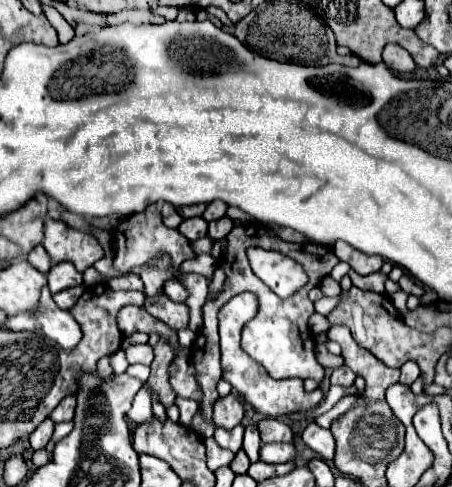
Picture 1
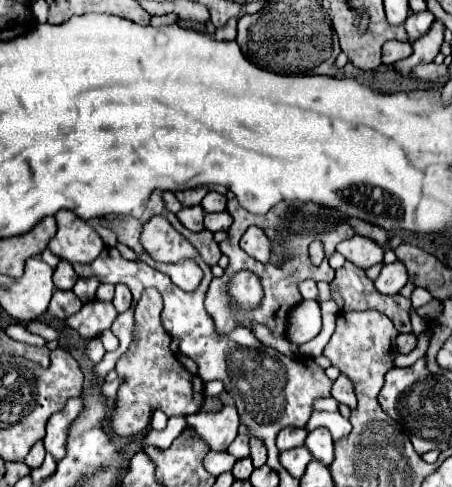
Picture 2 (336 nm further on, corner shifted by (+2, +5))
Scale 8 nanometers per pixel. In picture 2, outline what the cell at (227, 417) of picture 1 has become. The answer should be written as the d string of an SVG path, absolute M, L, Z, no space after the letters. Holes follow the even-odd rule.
M224 405L216 413L198 411L194 415L188 415L186 421L192 429L200 433L200 437L204 437L210 449L216 449L216 451L228 449L228 445L238 435L238 425L240 425L234 405Z

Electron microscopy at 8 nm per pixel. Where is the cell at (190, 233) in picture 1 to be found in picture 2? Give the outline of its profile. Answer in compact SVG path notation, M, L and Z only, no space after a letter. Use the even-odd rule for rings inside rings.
M194 205L194 207L184 207L180 213L176 213L176 217L180 219L180 223L190 229L190 231L202 231L204 225L202 225L202 219L204 219L204 209L200 205Z

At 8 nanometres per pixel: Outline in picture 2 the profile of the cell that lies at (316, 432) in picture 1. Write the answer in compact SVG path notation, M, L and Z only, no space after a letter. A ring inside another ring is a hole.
M318 427L318 429L310 431L308 437L306 437L306 447L308 447L308 451L312 453L314 459L322 461L324 465L332 463L332 457L334 457L334 439L328 433L328 429Z

